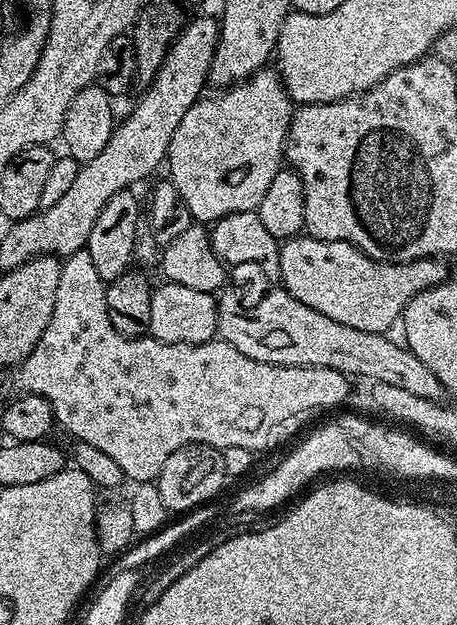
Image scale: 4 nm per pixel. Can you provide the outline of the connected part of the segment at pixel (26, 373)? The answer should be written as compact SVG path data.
M86 250L65 256L61 264L52 317L32 353L17 368L18 383L23 392L44 397L52 405L59 428L75 435L77 442L96 445L100 453L108 453L120 465L123 476L134 479L135 484L155 482L164 461L189 443L266 451L296 434L313 411L338 407L350 395L351 380L336 369L281 367L256 361L218 337L206 343L162 343L153 337L124 337L114 328L106 303L107 284L96 273L96 265L92 265Z

